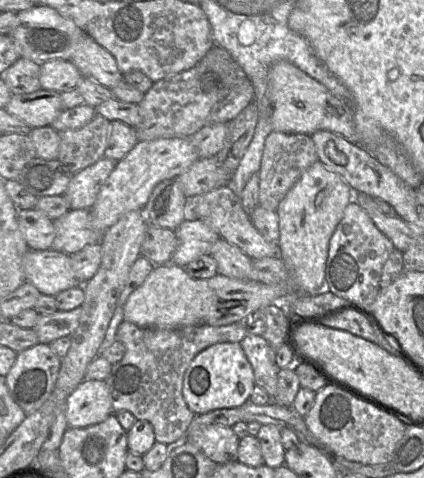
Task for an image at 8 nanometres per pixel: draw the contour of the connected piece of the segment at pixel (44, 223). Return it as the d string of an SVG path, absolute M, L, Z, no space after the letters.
M19 209L18 223L29 249L51 249L55 238L54 220L44 212L36 209Z

